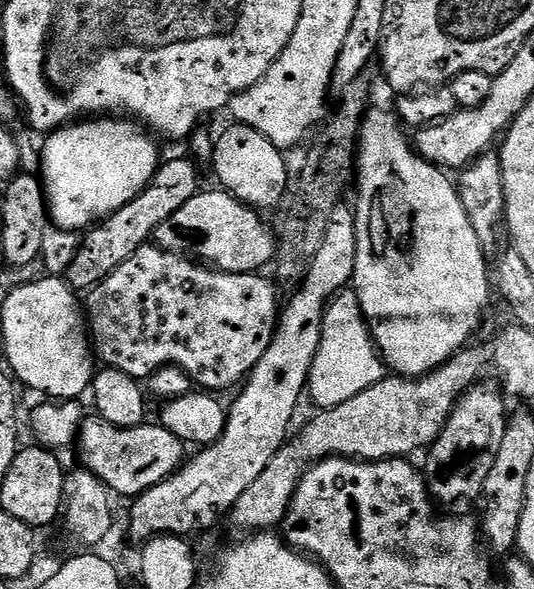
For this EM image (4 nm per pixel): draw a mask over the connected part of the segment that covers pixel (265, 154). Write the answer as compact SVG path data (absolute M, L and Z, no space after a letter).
M237 122L231 123L231 125L231 128L222 137L220 135L217 137L214 146L216 164L222 168L230 168L228 191L238 200L249 204L251 208L267 210L266 208L276 207L286 192L286 164L282 161L283 153L272 142L268 142L268 138L264 138L264 134Z

